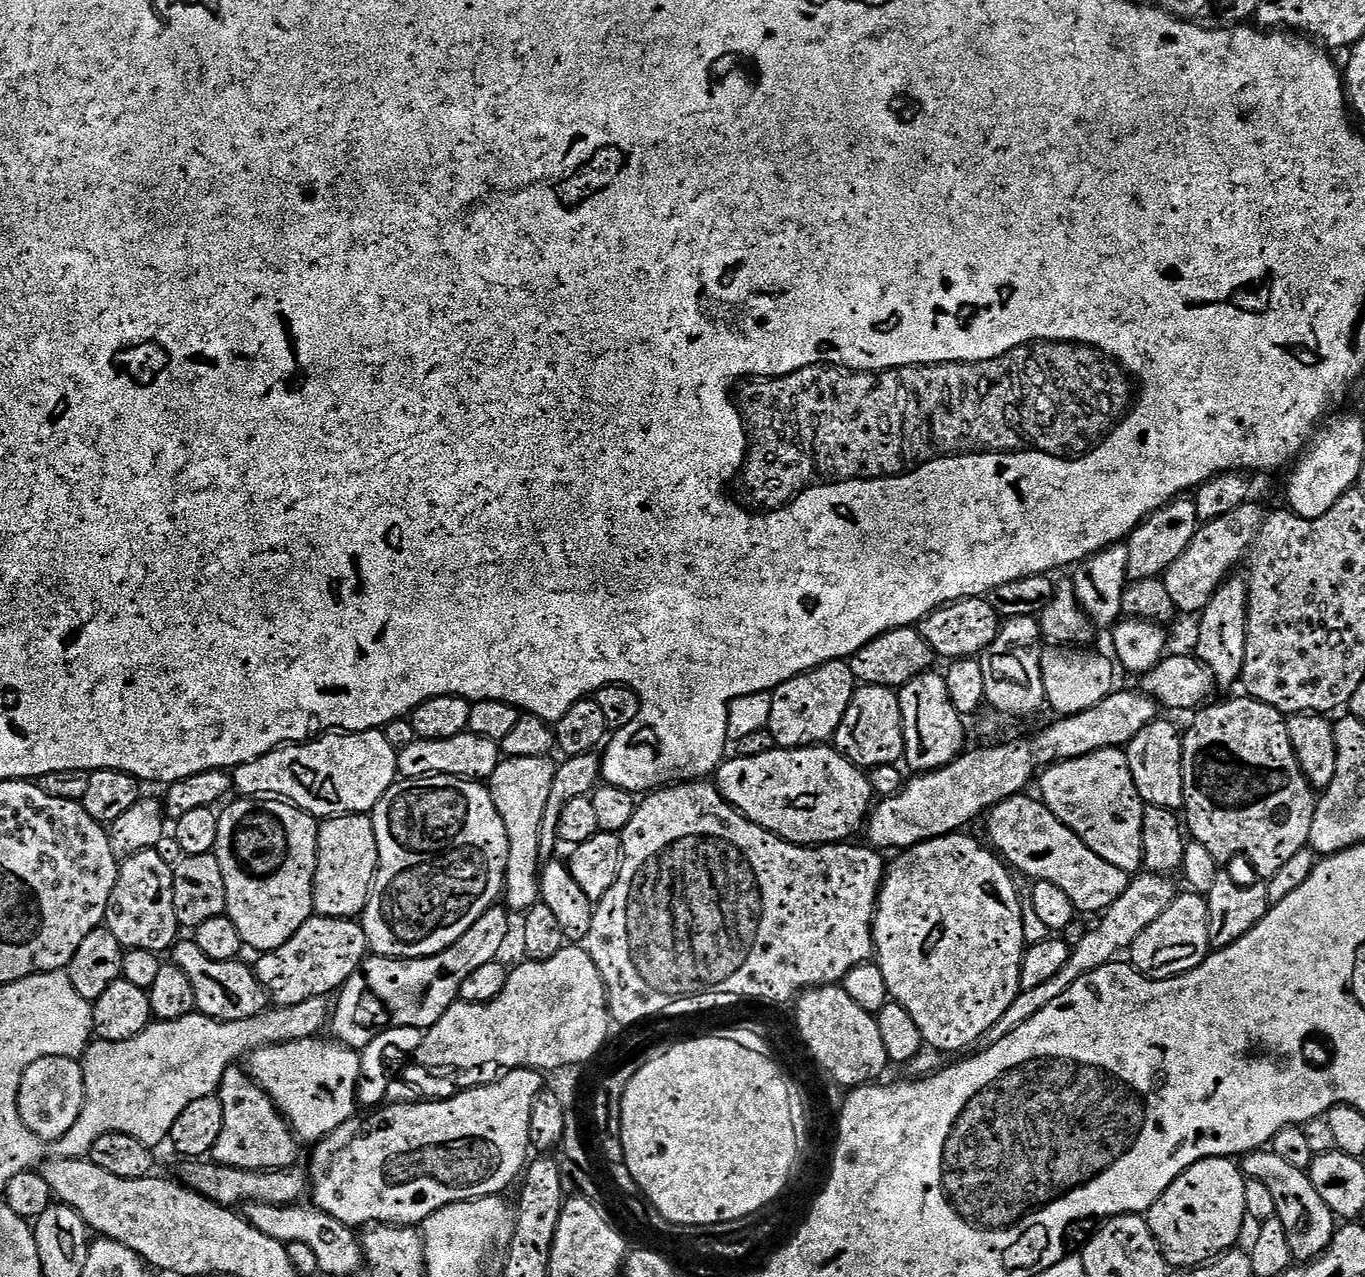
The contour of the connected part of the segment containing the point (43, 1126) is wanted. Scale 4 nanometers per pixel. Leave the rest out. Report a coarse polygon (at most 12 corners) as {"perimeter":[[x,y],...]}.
{"perimeter":[[42,1058],[20,1083],[20,1117],[41,1141],[84,1109],[84,1066]]}

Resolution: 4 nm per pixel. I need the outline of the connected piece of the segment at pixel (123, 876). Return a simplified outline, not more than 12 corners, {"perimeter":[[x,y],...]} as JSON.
{"perimeter":[[156,852],[120,866],[108,930],[127,951],[180,938],[184,894]]}

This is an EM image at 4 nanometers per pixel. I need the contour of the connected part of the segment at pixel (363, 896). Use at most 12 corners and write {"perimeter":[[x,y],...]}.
{"perimeter":[[334,822],[320,852],[321,917],[356,920],[380,876],[387,822]]}

